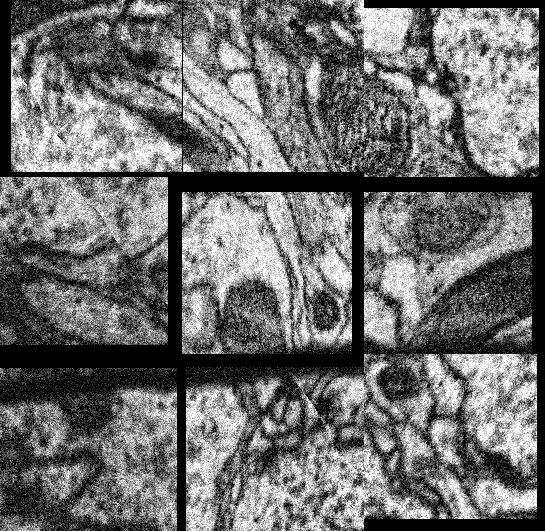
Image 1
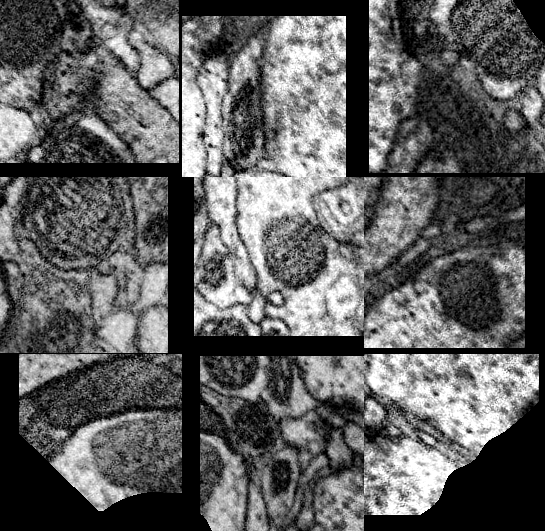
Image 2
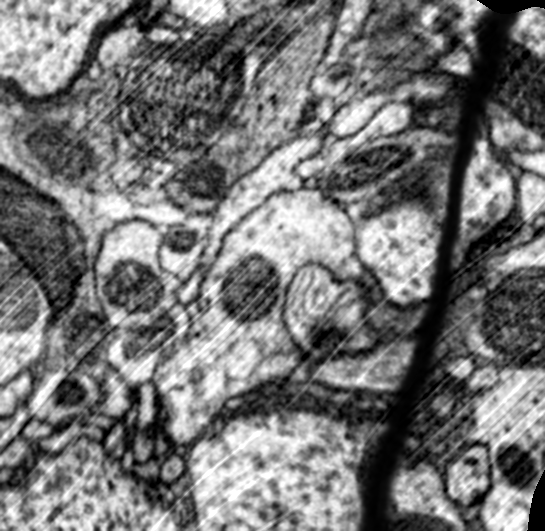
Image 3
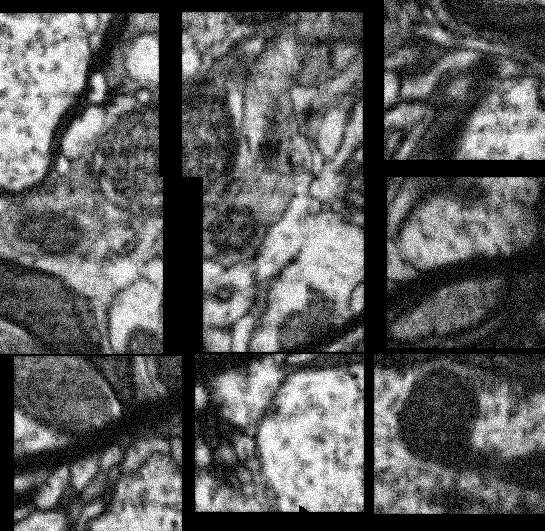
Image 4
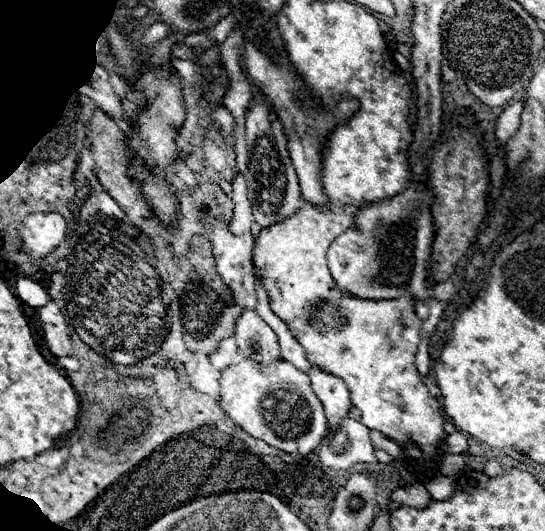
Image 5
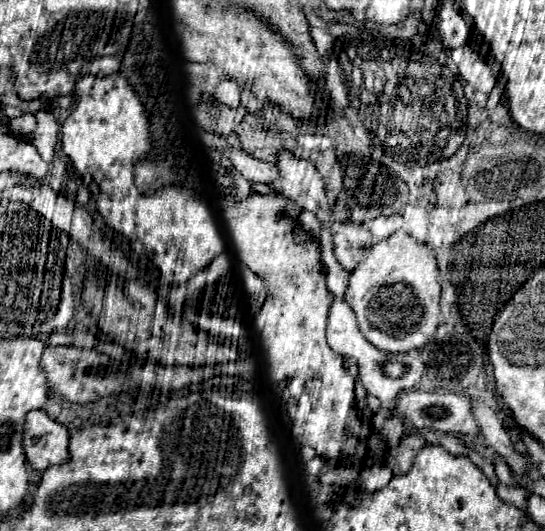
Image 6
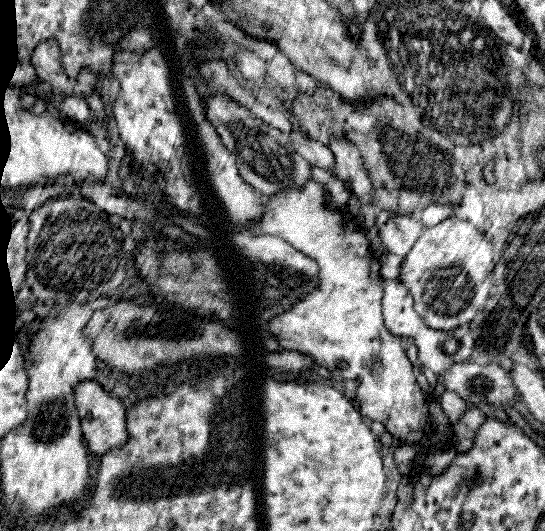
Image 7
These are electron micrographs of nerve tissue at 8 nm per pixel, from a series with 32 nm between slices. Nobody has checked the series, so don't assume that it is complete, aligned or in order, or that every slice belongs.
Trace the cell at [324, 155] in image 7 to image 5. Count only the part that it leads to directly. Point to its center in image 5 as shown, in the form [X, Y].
[242, 220]

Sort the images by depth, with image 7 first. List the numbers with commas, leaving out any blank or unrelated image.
7, 6, 5, 4, 3, 2, 1

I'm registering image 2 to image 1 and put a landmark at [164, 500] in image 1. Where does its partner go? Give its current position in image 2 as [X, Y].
[486, 403]

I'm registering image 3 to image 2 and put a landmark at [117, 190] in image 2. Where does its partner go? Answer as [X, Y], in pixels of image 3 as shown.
[217, 126]

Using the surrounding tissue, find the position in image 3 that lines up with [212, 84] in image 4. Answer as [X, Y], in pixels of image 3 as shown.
[232, 37]

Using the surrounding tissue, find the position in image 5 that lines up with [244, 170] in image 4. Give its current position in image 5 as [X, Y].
[162, 241]

